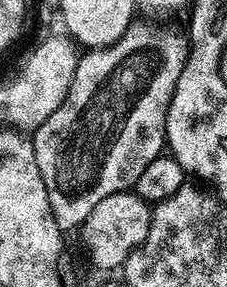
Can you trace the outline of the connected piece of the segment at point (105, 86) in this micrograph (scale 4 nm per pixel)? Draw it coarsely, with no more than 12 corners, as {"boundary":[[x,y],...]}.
{"boundary":[[184,44],[84,50],[33,132],[59,230],[164,154]]}

